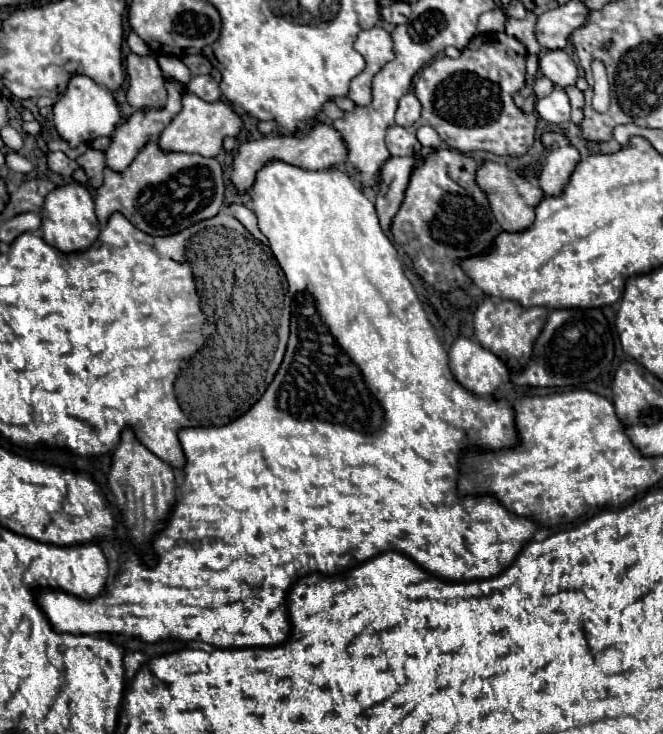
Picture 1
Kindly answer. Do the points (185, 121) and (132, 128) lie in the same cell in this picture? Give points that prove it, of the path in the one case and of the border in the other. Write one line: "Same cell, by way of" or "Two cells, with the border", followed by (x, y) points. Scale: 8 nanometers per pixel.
Two cells, with the border (158, 141), (164, 128), (182, 110), (182, 96), (185, 95), (186, 90)

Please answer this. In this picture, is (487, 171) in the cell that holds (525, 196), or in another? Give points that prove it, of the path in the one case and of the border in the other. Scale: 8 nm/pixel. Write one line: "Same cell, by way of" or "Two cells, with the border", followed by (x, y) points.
Same cell, by way of (521, 187), (499, 183)

